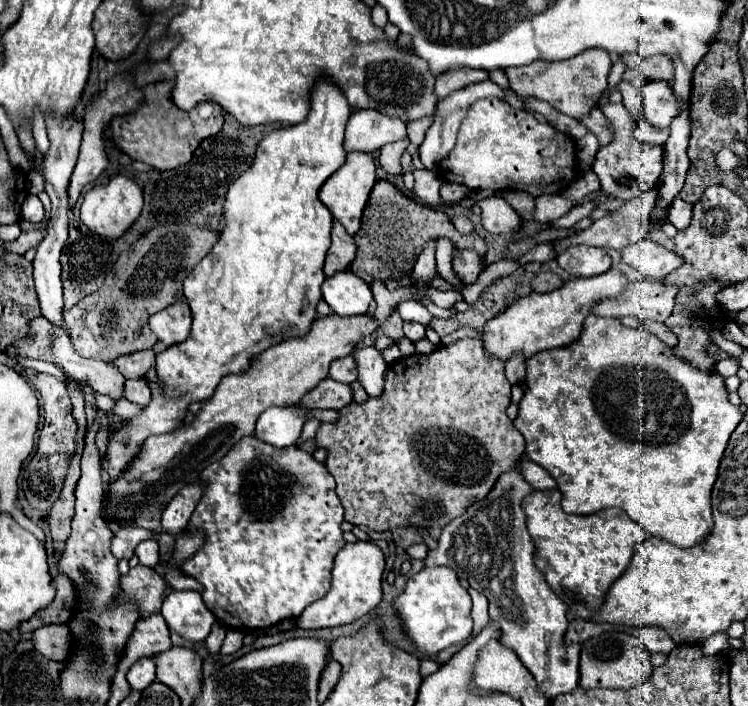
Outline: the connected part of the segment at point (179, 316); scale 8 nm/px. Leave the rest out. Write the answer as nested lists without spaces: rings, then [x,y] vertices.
[[[175,302],[149,318],[151,330],[163,346],[183,342],[191,332],[191,310],[187,302]]]

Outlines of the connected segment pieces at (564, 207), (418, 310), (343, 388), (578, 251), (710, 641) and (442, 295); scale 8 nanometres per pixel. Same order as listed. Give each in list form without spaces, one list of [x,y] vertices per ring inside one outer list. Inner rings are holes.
[[[561,194],[539,196],[533,218],[535,218],[537,222],[541,222],[541,224],[551,224],[551,222],[555,222],[557,218],[565,216],[571,208],[573,208],[573,202],[567,200],[567,198],[563,198]]]
[[[407,300],[407,302],[401,302],[397,312],[401,314],[401,318],[404,321],[419,322],[419,324],[431,324],[433,322],[433,314],[429,314],[421,304],[413,302],[413,300]]]
[[[325,378],[313,392],[309,392],[301,398],[299,406],[309,408],[309,410],[317,410],[323,406],[335,406],[329,410],[339,410],[345,404],[349,404],[349,400],[353,400],[353,392],[351,392],[349,384],[341,384],[331,378]]]
[[[571,246],[559,258],[559,266],[569,272],[571,276],[599,276],[611,268],[611,256],[601,248],[593,246]]]
[[[726,632],[717,633],[710,636],[705,642],[702,644],[702,651],[705,656],[712,656],[718,654],[724,650],[730,649],[728,644],[729,636],[727,636]]]
[[[429,288],[425,294],[429,296],[429,300],[433,300],[439,308],[445,308],[445,310],[453,308],[453,304],[457,300],[461,300],[461,292],[457,292],[457,290],[445,290],[443,292],[443,290],[437,290],[437,288]]]

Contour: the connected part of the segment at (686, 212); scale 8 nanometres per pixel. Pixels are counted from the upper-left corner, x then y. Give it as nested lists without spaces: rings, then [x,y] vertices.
[[[679,196],[673,200],[667,220],[677,228],[677,230],[685,230],[691,224],[691,216],[693,216],[693,204],[683,202]]]

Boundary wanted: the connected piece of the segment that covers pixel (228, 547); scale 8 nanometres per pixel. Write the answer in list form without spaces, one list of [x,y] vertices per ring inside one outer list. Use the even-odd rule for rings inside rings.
[[[247,436],[245,440],[239,440],[225,458],[221,458],[217,464],[205,468],[205,472],[201,472],[201,480],[205,482],[205,494],[201,498],[201,502],[197,504],[193,516],[191,516],[191,524],[193,526],[201,526],[207,534],[207,542],[203,544],[203,548],[189,560],[185,560],[185,564],[181,566],[181,570],[199,580],[205,586],[203,592],[203,600],[207,604],[207,608],[211,608],[211,612],[215,614],[217,620],[221,620],[223,624],[227,624],[227,628],[241,628],[241,630],[265,630],[269,626],[275,626],[281,620],[295,620],[301,616],[301,612],[305,610],[305,606],[309,606],[311,602],[319,600],[321,596],[327,594],[329,584],[331,584],[331,570],[333,570],[333,558],[335,554],[345,546],[343,540],[343,530],[341,530],[341,522],[343,522],[343,506],[339,496],[335,494],[335,480],[333,476],[327,472],[327,468],[323,464],[319,464],[311,454],[303,452],[299,446],[289,446],[289,448],[275,448],[269,446],[253,436]]]

